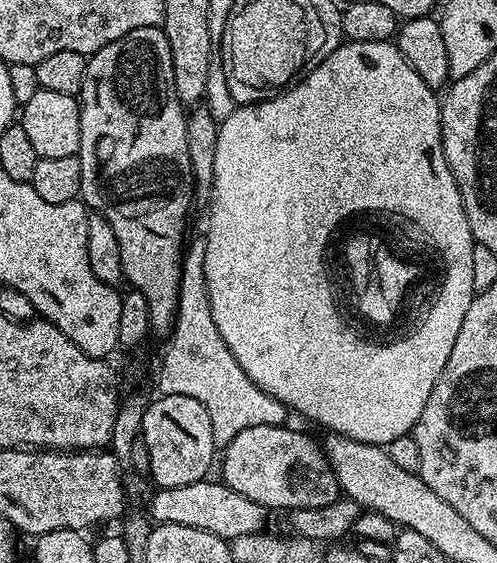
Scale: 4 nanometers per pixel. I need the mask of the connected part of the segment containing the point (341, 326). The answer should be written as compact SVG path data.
M347 40L347 41L344 41L344 42L343 42L343 43L342 43L342 44L341 44L341 45L340 45L340 46L338 46L338 47L337 47L337 49L335 49L335 50L334 50L334 51L333 51L333 53L332 53L332 54L331 54L331 55L329 55L329 56L328 56L328 57L327 57L327 58L326 58L326 59L325 59L325 60L321 60L321 64L317 64L317 68L316 68L316 69L315 69L315 70L314 70L314 71L313 71L313 72L309 72L309 76L308 76L308 77L307 77L307 78L306 78L306 80L305 80L305 81L303 81L303 82L302 82L302 83L301 83L301 84L297 84L297 85L296 85L296 86L295 86L295 87L294 87L294 88L292 88L292 89L291 89L291 90L284 90L284 91L283 91L283 93L281 93L281 94L278 94L278 95L277 95L277 96L276 96L276 97L275 97L275 98L267 98L267 99L265 99L265 101L263 101L263 102L249 102L249 103L246 103L246 104L239 104L239 105L236 105L236 108L235 108L235 111L233 111L233 112L232 112L232 113L231 113L231 114L230 114L230 116L228 116L228 117L227 117L227 118L226 118L226 120L225 120L225 121L224 121L224 122L221 122L221 123L219 123L219 135L218 135L218 136L217 136L217 156L216 156L216 158L214 158L214 159L213 159L213 188L212 188L212 189L211 189L211 200L210 200L210 203L209 203L209 211L210 211L210 210L211 210L211 215L209 215L209 216L208 216L208 218L207 218L207 222L208 222L208 226L207 226L207 231L205 231L205 237L206 237L206 239L207 239L207 243L206 243L206 244L205 244L205 284L206 284L206 285L207 285L207 291L208 291L208 292L209 292L209 308L213 308L213 324L217 324L217 332L221 332L221 340L225 340L225 344L226 344L226 345L227 345L227 347L228 347L228 348L229 348L229 352L233 352L233 356L234 356L234 357L235 357L235 359L236 359L236 360L237 360L237 364L241 364L241 368L242 368L242 369L243 369L243 371L244 371L244 372L245 372L245 376L249 376L249 380L253 380L253 384L257 384L257 388L261 388L261 389L262 389L262 390L263 390L263 391L265 391L265 393L266 393L266 394L268 394L268 395L269 395L269 396L273 396L273 397L274 397L274 398L275 398L275 399L277 399L277 400L278 400L278 402L279 402L279 403L280 403L280 404L281 404L281 405L282 405L282 406L285 406L285 407L287 407L287 409L288 409L288 411L291 411L291 412L294 412L294 413L295 413L295 410L296 410L296 412L297 412L297 413L299 413L299 414L304 414L304 416L305 416L305 417L307 417L307 418L312 418L312 420L313 420L313 421L315 421L315 422L316 422L316 424L317 424L317 425L319 425L319 426L324 426L324 428L325 428L325 429L327 429L327 432L330 432L330 433L331 433L331 434L340 434L340 435L341 435L341 436L342 436L342 438L352 438L352 439L353 439L353 440L361 440L361 441L362 441L362 442L364 442L364 443L365 443L365 444L373 444L373 445L374 445L374 446L382 446L382 447L384 447L384 448L385 448L385 447L386 447L386 446L387 446L387 445L388 445L388 444L390 444L390 442L392 442L392 441L393 441L393 440L397 440L397 436L405 436L405 435L406 435L406 434L411 434L411 433L412 433L412 431L414 431L414 428L415 428L415 425L416 425L416 424L417 424L417 420L418 420L418 419L419 419L419 417L420 417L420 416L421 416L421 412L425 412L425 400L429 400L429 392L433 392L433 384L437 384L437 376L441 376L441 368L445 368L445 360L449 360L449 352L453 352L453 343L455 343L455 341L456 341L456 340L457 340L457 331L458 331L458 330L460 330L460 329L461 329L461 323L462 323L462 322L464 322L464 321L465 321L465 312L469 312L469 304L473 304L473 300L474 300L474 299L475 299L475 295L476 295L476 290L475 290L475 288L474 288L474 286L473 286L473 250L474 250L474 248L475 248L475 245L476 245L476 241L475 241L475 237L474 237L474 236L473 236L473 232L472 232L472 231L471 231L471 229L470 229L470 228L469 228L469 220L468 220L468 219L467 219L467 217L466 217L466 216L465 216L465 208L464 208L464 207L463 207L463 201L462 201L462 200L461 200L461 192L460 192L460 191L459 191L459 189L458 189L458 188L457 188L457 184L456 184L456 183L455 183L455 181L454 181L454 180L453 180L453 172L452 172L452 171L451 171L451 169L450 169L450 168L449 168L449 164L448 164L448 163L447 163L447 161L446 161L446 160L445 160L445 152L444 152L444 151L443 151L443 129L442 129L442 128L441 128L441 116L440 116L440 115L439 115L439 108L440 108L440 105L441 105L441 102L440 102L440 99L439 99L439 98L438 98L438 97L437 97L437 94L436 94L436 98L435 98L435 94L436 94L436 91L435 91L435 90L434 90L434 89L433 89L433 87L431 87L431 86L430 86L430 85L429 85L429 84L425 84L425 80L423 80L423 79L422 79L422 78L421 78L421 76L417 76L417 72L413 72L413 68L412 68L412 67L411 67L411 65L410 65L410 64L409 64L409 60L405 60L405 56L401 56L401 52L400 52L400 51L399 51L399 48L398 48L398 45L396 45L396 43L395 43L395 42L394 42L394 41L391 41L391 40L388 40L388 41L386 41L386 42L353 42L353 41L350 41L350 40Z

